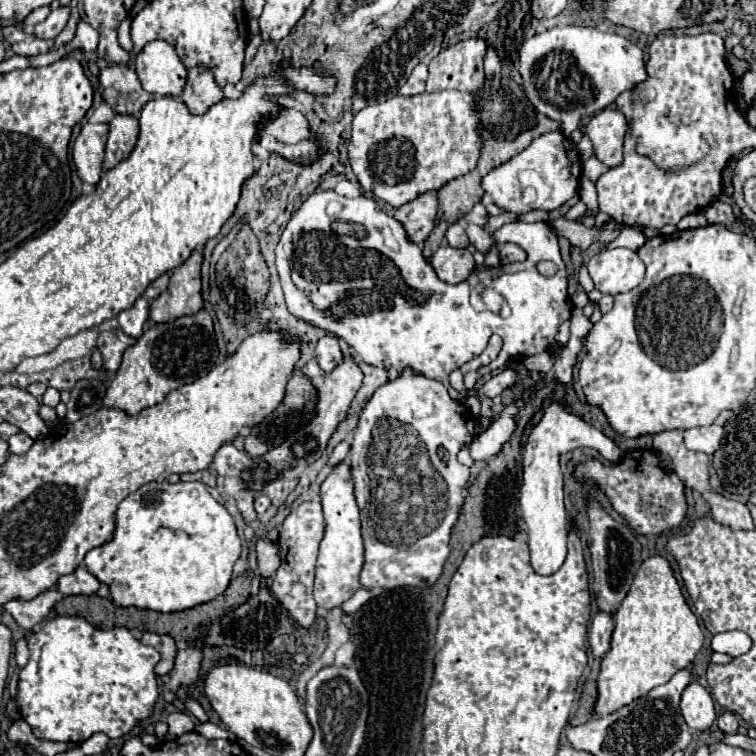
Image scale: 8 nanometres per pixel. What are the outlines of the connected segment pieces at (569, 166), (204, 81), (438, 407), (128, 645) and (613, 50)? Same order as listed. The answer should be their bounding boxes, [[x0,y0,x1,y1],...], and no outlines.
[[481,131,581,213],[181,65,223,115],[351,367,475,587],[17,617,159,745],[519,25,647,137]]

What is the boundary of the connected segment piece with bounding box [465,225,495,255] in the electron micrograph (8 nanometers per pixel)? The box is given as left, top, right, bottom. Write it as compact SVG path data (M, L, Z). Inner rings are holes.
M467 225L467 237L469 237L469 241L471 241L471 245L475 245L475 249L479 251L479 253L483 253L483 255L487 255L489 253L489 247L493 247L493 237L483 229L483 227L479 227L479 225Z

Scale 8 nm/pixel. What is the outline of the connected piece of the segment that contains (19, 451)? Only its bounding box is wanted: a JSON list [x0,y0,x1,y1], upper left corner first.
[7,433,33,455]

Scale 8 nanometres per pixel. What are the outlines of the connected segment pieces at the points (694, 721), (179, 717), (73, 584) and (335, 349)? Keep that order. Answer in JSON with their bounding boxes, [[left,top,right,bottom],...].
[[681,683,717,731],[165,711,195,741],[57,565,99,595],[315,335,343,373]]

